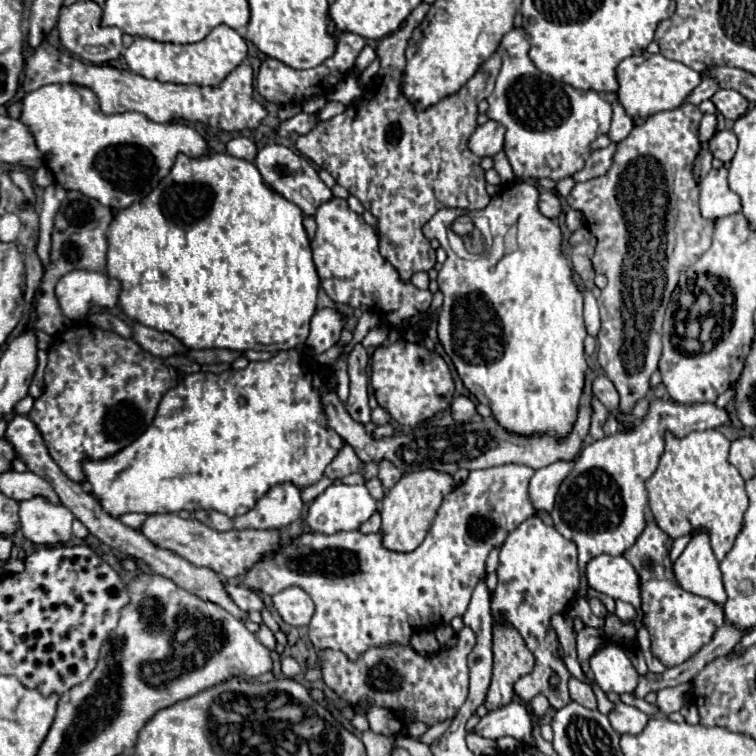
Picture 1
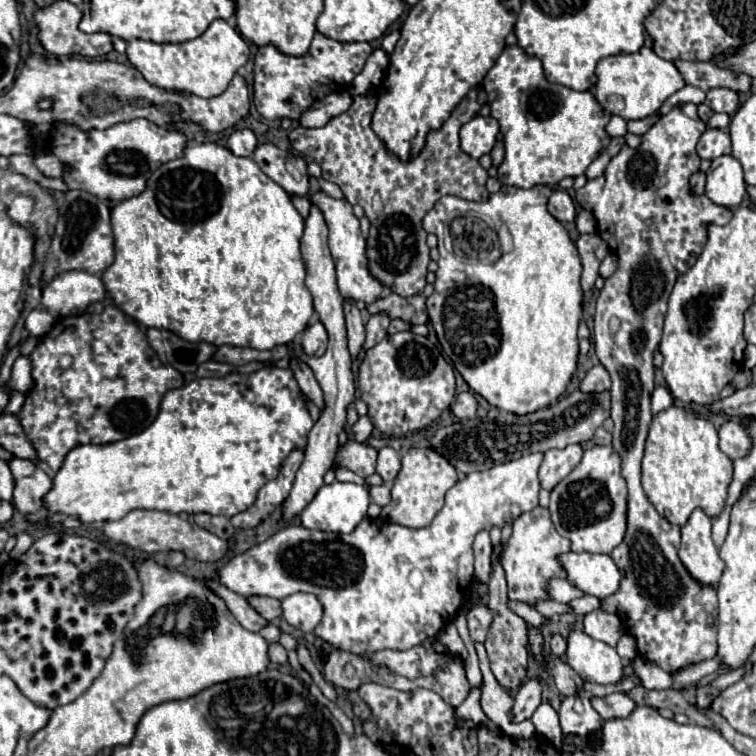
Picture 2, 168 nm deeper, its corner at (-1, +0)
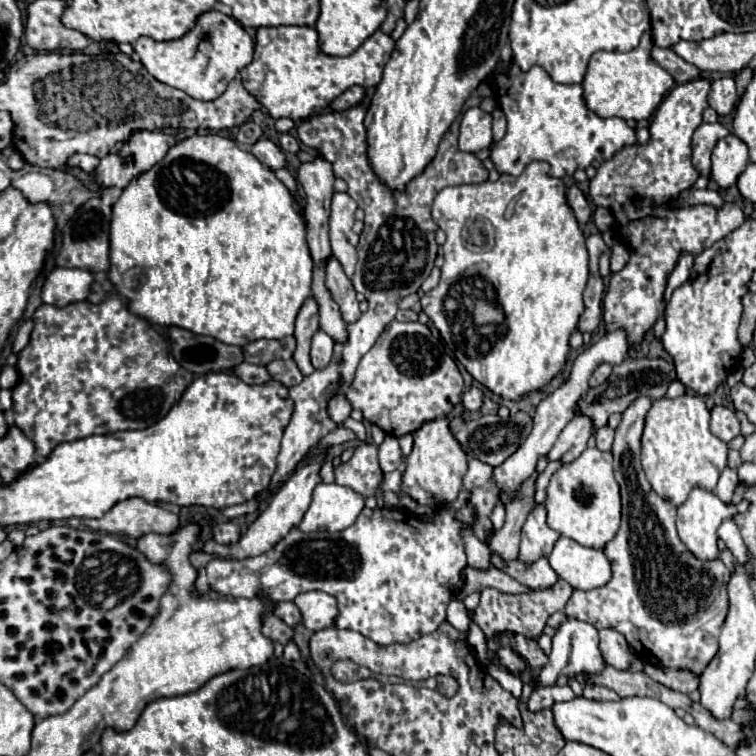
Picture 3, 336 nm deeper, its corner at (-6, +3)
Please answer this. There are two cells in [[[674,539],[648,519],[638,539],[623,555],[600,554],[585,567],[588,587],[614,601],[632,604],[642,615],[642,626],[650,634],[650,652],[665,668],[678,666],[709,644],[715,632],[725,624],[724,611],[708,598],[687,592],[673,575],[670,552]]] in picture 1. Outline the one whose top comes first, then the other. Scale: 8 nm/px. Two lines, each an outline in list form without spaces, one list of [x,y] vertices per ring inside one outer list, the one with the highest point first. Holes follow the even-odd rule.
[[[648,519],[638,539],[623,556],[639,577],[642,626],[650,634],[650,652],[665,668],[678,666],[709,644],[715,632],[725,624],[724,611],[708,598],[687,592],[673,575],[670,552],[674,539]]]
[[[623,555],[592,557],[585,567],[585,579],[589,588],[610,596],[614,601],[632,604],[633,608],[641,611],[638,573]]]

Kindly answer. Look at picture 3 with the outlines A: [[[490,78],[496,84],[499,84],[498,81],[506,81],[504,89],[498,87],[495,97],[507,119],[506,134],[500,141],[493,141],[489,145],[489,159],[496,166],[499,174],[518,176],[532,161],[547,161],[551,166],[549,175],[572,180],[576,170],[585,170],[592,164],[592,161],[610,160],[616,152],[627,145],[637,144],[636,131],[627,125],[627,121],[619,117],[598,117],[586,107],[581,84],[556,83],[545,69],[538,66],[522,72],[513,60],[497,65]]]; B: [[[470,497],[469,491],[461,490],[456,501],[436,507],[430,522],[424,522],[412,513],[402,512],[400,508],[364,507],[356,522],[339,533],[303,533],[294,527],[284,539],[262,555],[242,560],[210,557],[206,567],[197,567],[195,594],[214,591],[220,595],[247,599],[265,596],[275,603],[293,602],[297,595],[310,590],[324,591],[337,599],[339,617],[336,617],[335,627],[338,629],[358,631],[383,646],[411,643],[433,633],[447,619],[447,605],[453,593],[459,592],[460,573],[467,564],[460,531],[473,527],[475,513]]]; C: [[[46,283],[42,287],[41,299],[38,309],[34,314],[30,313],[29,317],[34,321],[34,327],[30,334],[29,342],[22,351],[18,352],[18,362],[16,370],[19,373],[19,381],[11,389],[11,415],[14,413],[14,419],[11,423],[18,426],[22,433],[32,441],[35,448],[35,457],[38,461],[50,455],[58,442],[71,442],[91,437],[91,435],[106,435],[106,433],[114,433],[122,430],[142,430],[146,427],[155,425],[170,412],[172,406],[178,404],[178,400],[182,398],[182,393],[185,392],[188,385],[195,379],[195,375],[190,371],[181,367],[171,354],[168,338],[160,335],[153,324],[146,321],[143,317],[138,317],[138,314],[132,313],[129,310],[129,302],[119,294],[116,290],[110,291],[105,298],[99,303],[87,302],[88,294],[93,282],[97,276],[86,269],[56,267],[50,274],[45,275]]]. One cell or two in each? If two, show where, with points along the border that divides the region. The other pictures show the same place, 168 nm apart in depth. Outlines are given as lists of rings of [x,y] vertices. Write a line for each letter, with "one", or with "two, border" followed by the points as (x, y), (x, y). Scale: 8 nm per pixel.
A: one
B: one
C: two, border (86, 300), (71, 301), (64, 305), (40, 303)

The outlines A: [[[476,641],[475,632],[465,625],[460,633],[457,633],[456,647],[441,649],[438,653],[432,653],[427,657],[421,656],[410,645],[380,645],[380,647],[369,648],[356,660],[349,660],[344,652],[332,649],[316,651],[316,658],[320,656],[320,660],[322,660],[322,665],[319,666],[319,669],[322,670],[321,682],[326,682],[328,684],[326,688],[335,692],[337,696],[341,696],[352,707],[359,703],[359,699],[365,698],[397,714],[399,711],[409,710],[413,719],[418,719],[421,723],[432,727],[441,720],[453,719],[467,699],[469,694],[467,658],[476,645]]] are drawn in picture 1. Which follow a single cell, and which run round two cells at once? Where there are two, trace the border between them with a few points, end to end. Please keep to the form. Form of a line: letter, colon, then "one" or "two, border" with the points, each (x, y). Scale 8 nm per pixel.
A: one

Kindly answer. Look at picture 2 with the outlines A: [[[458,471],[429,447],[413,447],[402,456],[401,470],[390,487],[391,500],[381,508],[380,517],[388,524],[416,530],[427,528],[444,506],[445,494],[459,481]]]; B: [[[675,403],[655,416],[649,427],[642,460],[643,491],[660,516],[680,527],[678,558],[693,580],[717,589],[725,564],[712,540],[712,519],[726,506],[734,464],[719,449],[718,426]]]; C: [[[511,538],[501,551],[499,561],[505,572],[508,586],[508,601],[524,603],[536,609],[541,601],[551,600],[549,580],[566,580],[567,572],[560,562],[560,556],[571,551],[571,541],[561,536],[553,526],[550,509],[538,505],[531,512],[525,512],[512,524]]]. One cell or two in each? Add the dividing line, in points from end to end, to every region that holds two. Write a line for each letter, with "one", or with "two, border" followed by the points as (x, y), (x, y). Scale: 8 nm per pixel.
A: one
B: two, border (711, 519), (701, 509), (697, 508), (680, 527)
C: one

